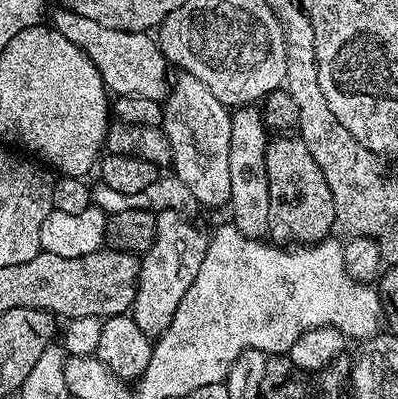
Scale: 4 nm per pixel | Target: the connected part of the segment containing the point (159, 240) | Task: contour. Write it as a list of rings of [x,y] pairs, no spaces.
[[[172,210],[158,211],[155,223],[157,236],[139,263],[137,292],[129,311],[137,328],[152,340],[169,328],[173,312],[177,312],[177,304],[181,304],[181,296],[185,296],[189,284],[193,284],[197,272],[201,272],[201,260],[205,260],[209,241],[208,235],[203,235],[191,220]]]

